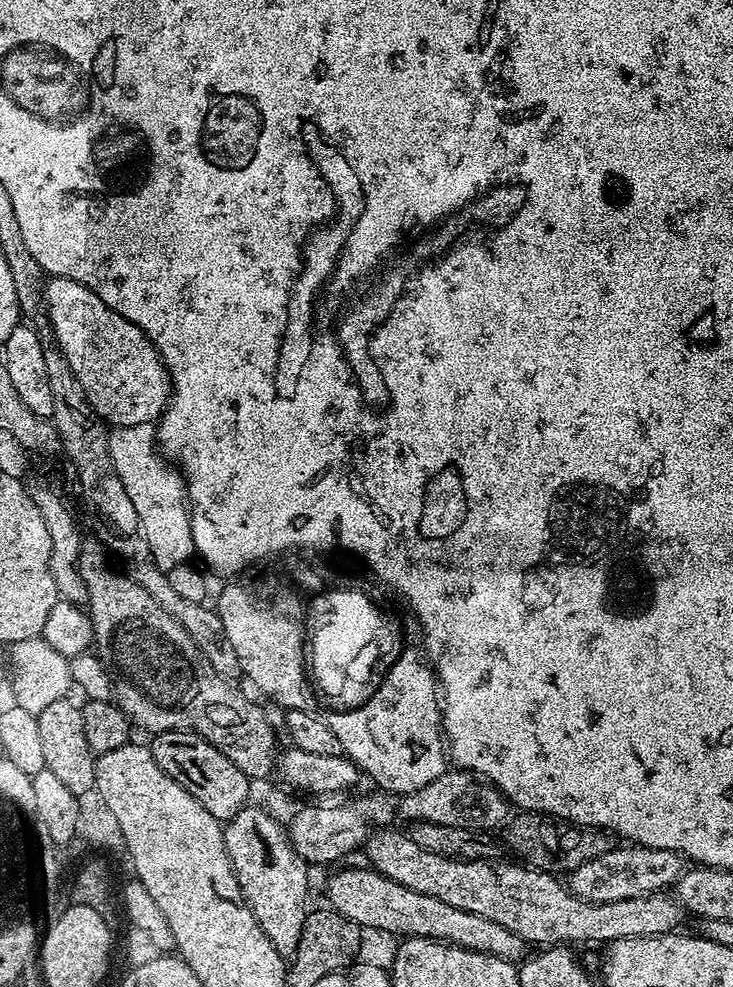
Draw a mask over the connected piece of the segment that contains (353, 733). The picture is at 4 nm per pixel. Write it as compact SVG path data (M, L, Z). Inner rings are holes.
M401 652L376 693L362 707L324 716L326 726L330 726L330 730L338 734L338 742L342 742L343 755L354 761L361 773L376 772L372 776L375 787L385 792L418 792L446 771L438 681L431 663L417 652ZM400 748L412 748L412 772L392 772L400 760Z

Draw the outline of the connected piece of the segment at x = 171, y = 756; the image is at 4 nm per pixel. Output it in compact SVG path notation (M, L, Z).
M157 732L151 737L150 747L154 762L158 762L167 776L174 778L182 790L186 790L215 820L227 822L234 819L249 803L248 784L250 778L222 750L215 748L210 742L197 734L197 732Z

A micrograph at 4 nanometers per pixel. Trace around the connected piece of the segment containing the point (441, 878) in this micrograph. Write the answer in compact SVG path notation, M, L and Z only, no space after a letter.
M395 827L382 828L373 831L369 835L363 849L363 855L368 855L367 863L375 871L380 872L386 878L398 882L415 892L421 892L427 896L438 898L450 906L456 906L458 910L464 910L470 914L476 914L482 918L488 918L490 922L496 922L498 926L510 930L521 936L529 945L536 946L577 946L576 944L601 944L607 945L614 940L626 938L638 938L639 936L665 936L675 933L680 927L680 919L685 918L683 907L676 903L675 899L667 895L639 896L622 902L610 902L609 904L591 904L585 900L579 900L572 892L569 892L563 883L560 884L555 875L550 872L537 872L534 868L521 866L519 863L491 864L488 858L459 859L449 858L445 855L432 853L428 849L418 846L411 840L409 833L397 830Z

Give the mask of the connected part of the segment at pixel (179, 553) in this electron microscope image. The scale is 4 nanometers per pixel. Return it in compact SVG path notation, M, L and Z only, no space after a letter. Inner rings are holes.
M156 424L113 427L108 433L108 445L114 470L118 470L118 478L122 478L122 486L126 486L126 494L130 494L130 502L134 502L134 510L138 510L140 529L144 531L144 537L150 546L153 562L165 570L189 563L193 559L196 547L192 537L190 509L186 503L186 485L179 468L165 459L157 445Z

